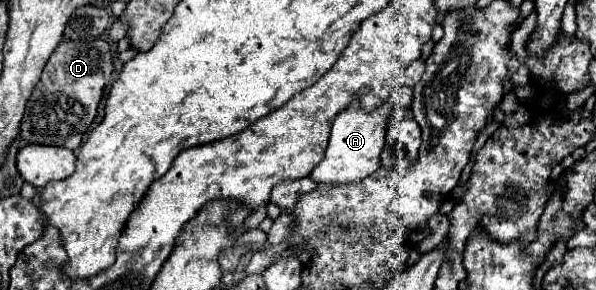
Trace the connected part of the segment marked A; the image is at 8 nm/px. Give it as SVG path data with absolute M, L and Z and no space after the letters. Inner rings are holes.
M358 92L358 96L354 96L350 108L342 110L336 116L336 120L332 122L332 134L330 134L330 142L328 142L324 160L310 174L310 178L314 178L316 182L346 184L346 182L358 182L358 180L370 176L372 172L376 172L378 164L380 164L380 152L384 146L384 138L386 138L386 124L390 122L390 112L408 112L408 108L402 108L402 106L396 106L390 102L380 104L372 112L366 112L360 108L362 94L364 92Z

